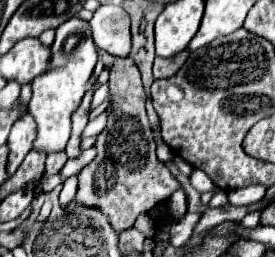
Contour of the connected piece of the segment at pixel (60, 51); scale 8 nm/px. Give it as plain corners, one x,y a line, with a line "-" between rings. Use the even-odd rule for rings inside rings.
73,16
71,20
61,24
57,28
51,52
51,70
33,80
33,98
29,102
29,112
33,114
39,128
33,146
45,150
47,154
65,150
65,144
71,136
71,114
81,104
81,98
87,92
89,76
97,62
97,46
89,22

